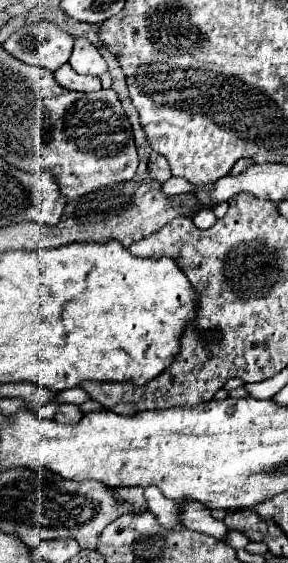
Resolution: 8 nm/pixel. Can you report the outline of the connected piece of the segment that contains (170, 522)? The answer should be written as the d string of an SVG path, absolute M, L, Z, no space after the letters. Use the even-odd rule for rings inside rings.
M156 486L144 488L144 498L148 502L148 512L156 516L162 528L168 530L182 528L182 524L178 524L178 506L182 506L184 500L168 500L162 496L162 492Z

